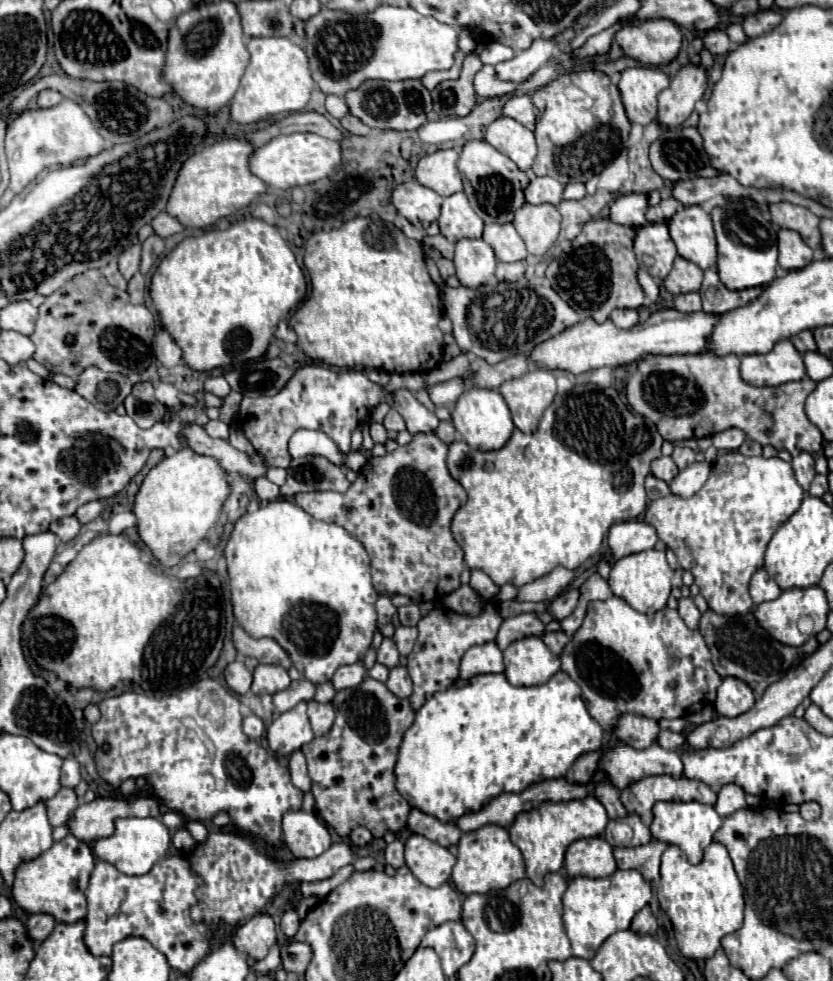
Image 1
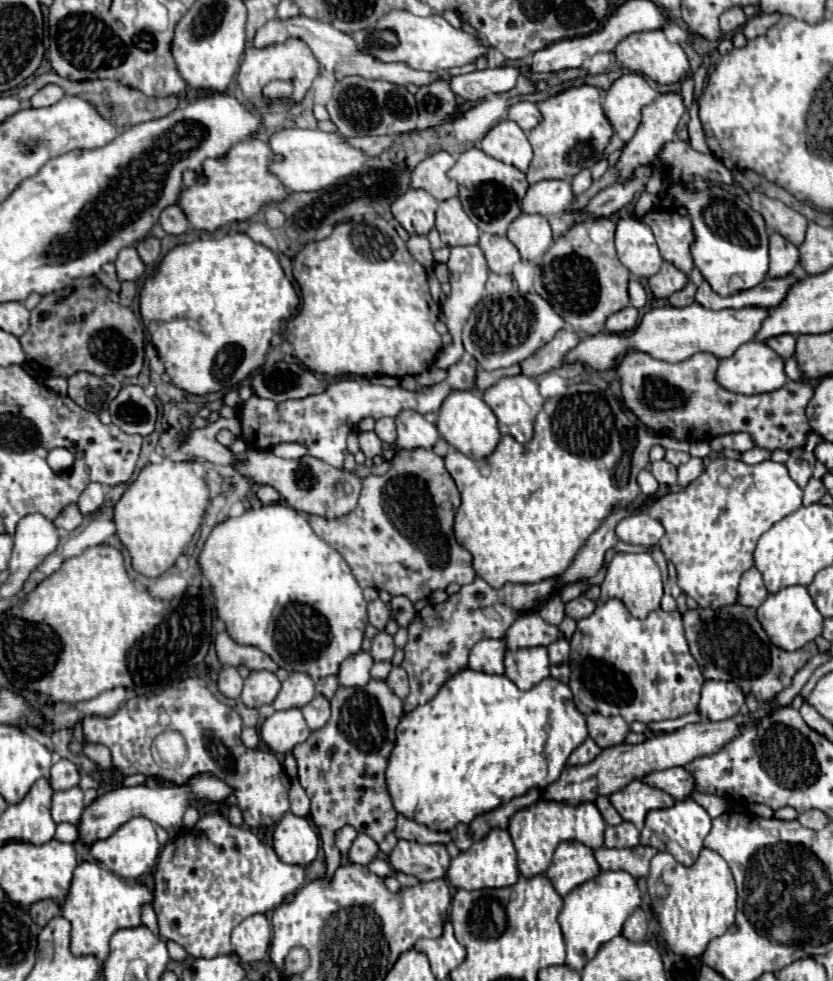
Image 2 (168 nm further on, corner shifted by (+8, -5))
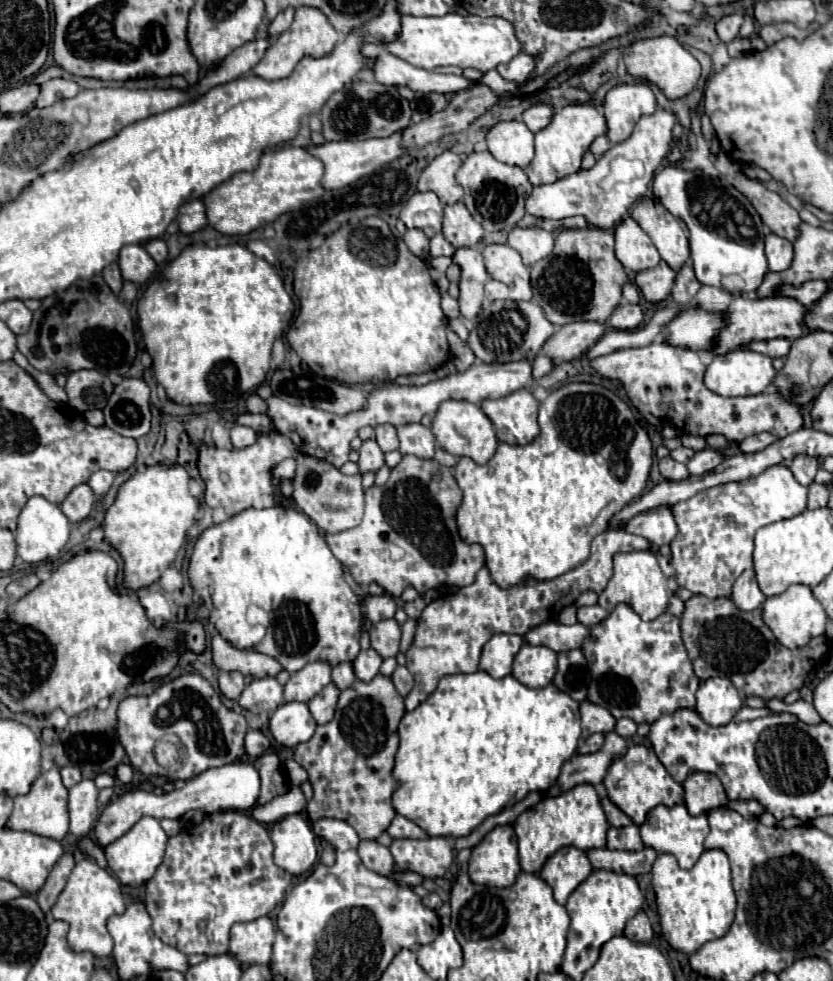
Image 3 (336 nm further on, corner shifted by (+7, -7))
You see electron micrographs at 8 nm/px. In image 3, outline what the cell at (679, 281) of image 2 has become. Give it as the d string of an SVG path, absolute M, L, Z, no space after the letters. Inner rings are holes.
M661 260L657 268L651 268L649 272L639 272L635 282L641 288L647 302L663 302L673 288L675 272Z

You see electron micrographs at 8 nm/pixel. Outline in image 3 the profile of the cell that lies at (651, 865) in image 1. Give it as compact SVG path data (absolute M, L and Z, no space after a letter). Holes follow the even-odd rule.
M595 848L587 852L593 868L603 868L611 872L621 872L629 876L639 876L651 872L651 866L657 858L657 852L653 848L643 848L637 852L621 852L621 850L607 850L607 848Z

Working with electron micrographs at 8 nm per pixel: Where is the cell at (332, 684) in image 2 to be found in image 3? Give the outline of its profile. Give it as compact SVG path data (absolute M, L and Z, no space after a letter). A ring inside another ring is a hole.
M349 662L349 664L339 664L337 668L333 668L333 672L331 672L331 680L333 680L333 684L335 684L339 690L349 688L349 686L355 682L351 662Z

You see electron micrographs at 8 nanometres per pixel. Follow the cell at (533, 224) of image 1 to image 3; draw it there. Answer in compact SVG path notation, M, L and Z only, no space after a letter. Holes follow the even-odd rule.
M513 228L509 230L507 244L517 250L527 266L533 266L553 250L553 234L543 228Z

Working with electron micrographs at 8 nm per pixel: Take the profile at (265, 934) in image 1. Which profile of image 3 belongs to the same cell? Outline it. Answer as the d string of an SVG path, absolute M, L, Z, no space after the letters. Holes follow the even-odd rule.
M263 916L251 922L235 924L231 928L229 952L243 964L269 964L271 946L275 940L275 928L271 918Z

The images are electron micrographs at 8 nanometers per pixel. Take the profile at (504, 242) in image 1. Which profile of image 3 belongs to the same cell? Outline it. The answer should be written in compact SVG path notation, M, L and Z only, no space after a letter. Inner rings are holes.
M487 244L483 248L483 258L487 272L507 286L513 284L515 276L527 274L527 268L521 262L519 252L515 252L509 244Z

